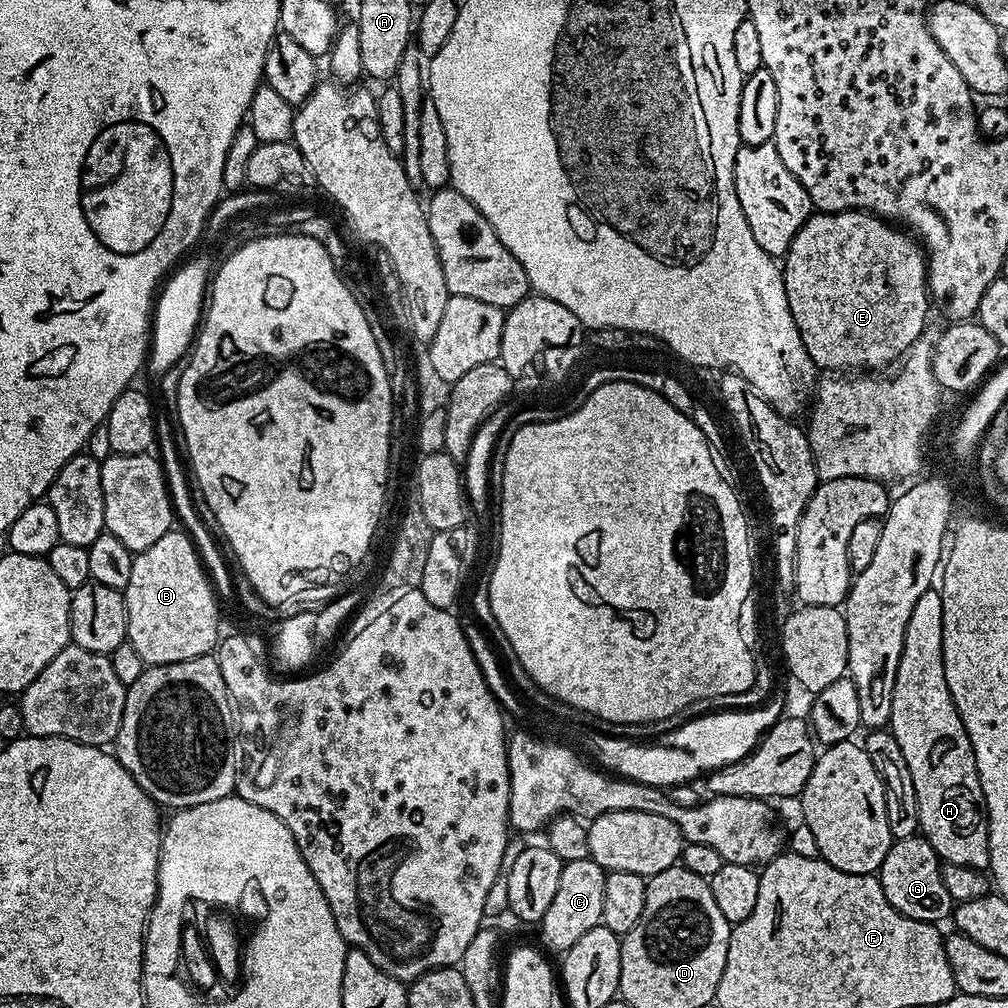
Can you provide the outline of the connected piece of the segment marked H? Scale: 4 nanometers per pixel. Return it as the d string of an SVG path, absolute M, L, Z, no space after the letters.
M935 587L928 588L906 622L906 638L902 646L902 658L898 662L898 678L894 678L894 710L890 730L902 746L906 766L910 766L910 778L914 778L914 790L918 798L920 832L934 846L944 864L970 866L981 870L988 868L988 814L984 811L982 782L978 778L978 766L970 738L964 729L962 718L952 701L946 686L946 670L942 654L942 598Z

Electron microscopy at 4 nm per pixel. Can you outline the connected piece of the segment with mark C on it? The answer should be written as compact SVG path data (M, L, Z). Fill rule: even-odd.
M590 858L567 861L558 882L558 891L555 892L546 914L538 922L540 936L544 939L543 947L549 953L563 954L572 949L574 942L578 942L578 938L582 938L586 930L601 927L602 897L605 894L606 873L602 866L598 866L598 862Z

